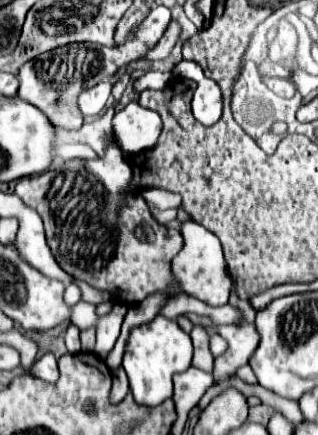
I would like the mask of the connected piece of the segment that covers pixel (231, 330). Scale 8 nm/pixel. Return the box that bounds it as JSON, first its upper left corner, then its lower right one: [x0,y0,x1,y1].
[209,323,259,385]

